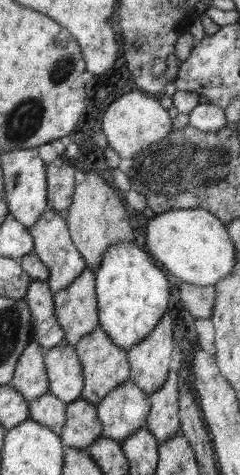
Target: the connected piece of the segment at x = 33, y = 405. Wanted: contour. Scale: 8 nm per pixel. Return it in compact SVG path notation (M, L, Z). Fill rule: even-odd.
M48 392L33 401L28 401L29 418L50 428L60 436L66 424L66 403Z

